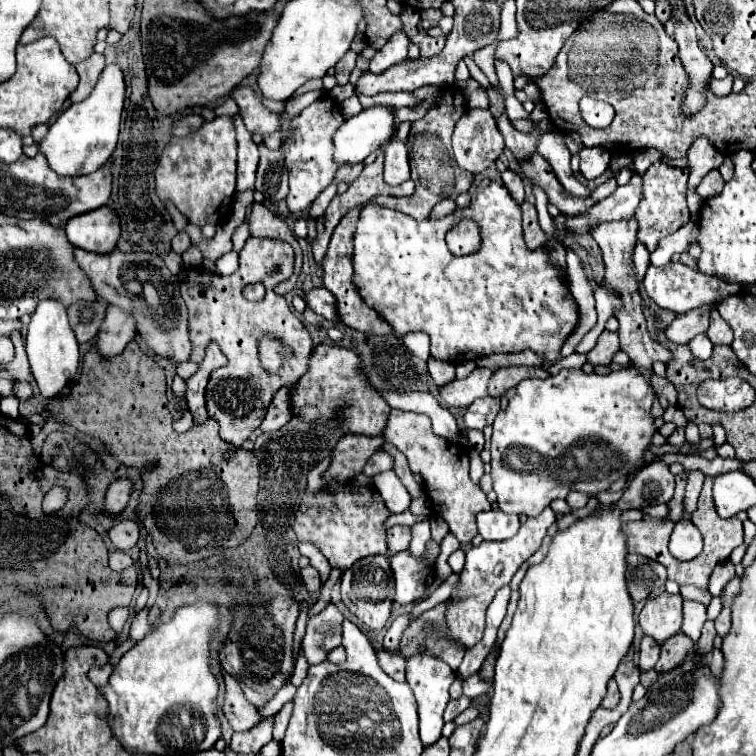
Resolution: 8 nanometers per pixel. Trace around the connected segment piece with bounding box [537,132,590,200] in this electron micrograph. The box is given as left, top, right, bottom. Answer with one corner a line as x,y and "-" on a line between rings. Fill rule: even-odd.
544,132
538,138
537,153
548,160
556,178
560,180
560,184
564,186
564,190
568,194
572,194
574,198
582,198
582,200
590,196
590,188
584,186
582,182
578,182
574,172
570,170
570,150
566,148
562,136
558,136
554,132

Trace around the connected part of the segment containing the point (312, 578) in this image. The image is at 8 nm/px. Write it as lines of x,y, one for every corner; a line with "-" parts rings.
302,568
300,570
300,576
302,576
302,580
304,580
304,584
308,586
310,592
318,592
320,590
322,582
320,582
318,570
314,570
314,568

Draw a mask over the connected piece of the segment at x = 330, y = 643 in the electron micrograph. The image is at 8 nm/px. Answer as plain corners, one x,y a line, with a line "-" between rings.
334,602
326,604
326,608
320,614
316,614
314,618
308,620
306,636
302,640
308,664
318,664
322,660
326,660
326,654
332,648
340,646
342,622
344,622
344,616
336,608

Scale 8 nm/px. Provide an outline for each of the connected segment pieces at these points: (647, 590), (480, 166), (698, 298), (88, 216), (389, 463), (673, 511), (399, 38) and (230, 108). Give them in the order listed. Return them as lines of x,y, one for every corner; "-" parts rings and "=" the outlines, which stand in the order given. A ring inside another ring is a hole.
628,554
628,592
632,594
634,602
648,598
654,592
664,590
666,584
666,568
654,560
648,560
638,554
=
468,110
456,122
452,148
458,166
472,174
480,174
494,164
504,150
504,138
490,110
=
670,262
664,270
650,266
648,274
644,278
644,288
646,288
646,294
662,310
670,310
674,314
686,314
686,312
700,308
704,304
716,304
730,294
742,294
746,290
746,284
730,284
730,282
722,280
720,276
712,276
712,274
704,274
700,270
692,270
690,266
680,264
680,262
=
104,206
74,216
72,220
68,220
64,230
74,246
90,252
108,254
116,248
116,240
120,238
120,220
108,206
=
382,448
378,452
374,452
364,466
364,474
370,478
374,478
382,472
388,472
388,470
394,470
394,458
388,452
384,452
=
682,472
680,476
676,476
676,492
674,492
672,500
668,502
668,508
670,508
668,518
670,518
672,522
678,522
678,520
680,520
680,516
682,516
682,512
684,512
684,488
686,488
686,474
-
680,476
682,476
684,480
680,480
=
396,32
382,50
376,52
376,56
370,60
370,72
372,74
382,74
390,66
398,64
408,56
408,36
404,32
=
227,98
224,103
214,109
215,115
223,116
223,115
234,115
239,112
239,108
237,104
232,100
232,98

